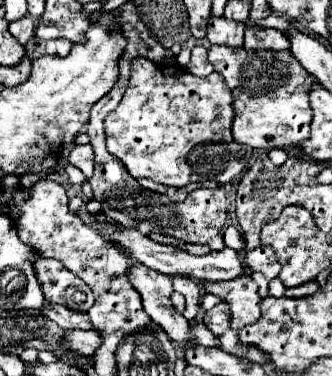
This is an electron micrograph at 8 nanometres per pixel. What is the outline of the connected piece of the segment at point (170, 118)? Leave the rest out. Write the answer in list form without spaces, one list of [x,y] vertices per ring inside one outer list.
[[[139,56],[131,62],[131,78],[123,100],[105,118],[107,150],[125,164],[133,178],[151,178],[169,186],[185,186],[189,182],[205,180],[227,184],[241,174],[251,160],[251,148],[233,140],[231,124],[231,90],[217,72],[209,74],[207,78],[197,78],[181,66],[163,66]]]

